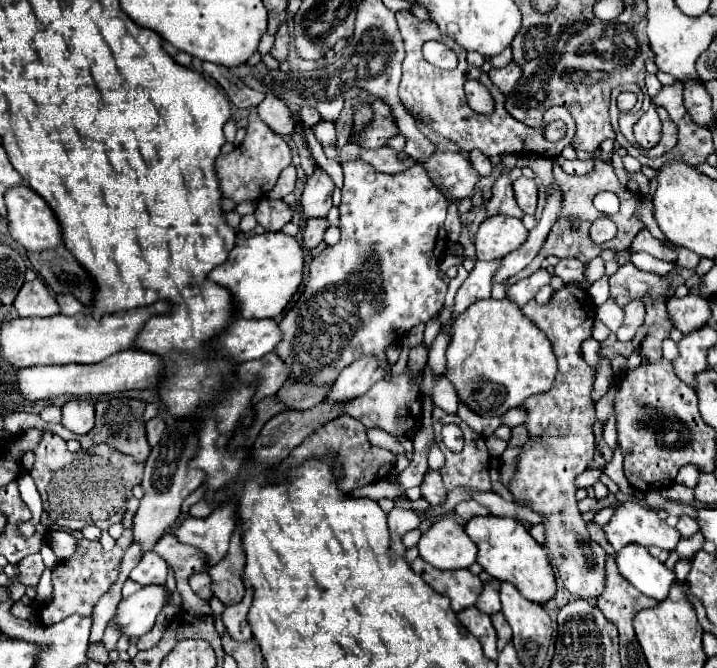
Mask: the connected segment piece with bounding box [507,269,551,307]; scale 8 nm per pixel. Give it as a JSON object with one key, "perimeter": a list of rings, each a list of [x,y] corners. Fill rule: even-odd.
{"perimeter":[[[539,269],[533,275],[529,275],[529,277],[517,281],[517,283],[509,285],[507,297],[511,301],[515,301],[519,307],[523,307],[527,301],[531,301],[535,297],[535,293],[539,291],[539,287],[543,287],[543,285],[549,283],[549,279],[551,279],[551,275],[545,269]]]}

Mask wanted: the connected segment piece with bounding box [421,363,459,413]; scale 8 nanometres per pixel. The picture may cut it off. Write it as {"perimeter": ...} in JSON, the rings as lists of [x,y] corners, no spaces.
{"perimeter":[[[429,363],[425,365],[425,369],[421,373],[421,395],[429,395],[429,399],[433,399],[435,407],[441,407],[447,413],[457,413],[459,397],[457,397],[455,387],[445,377],[439,379],[433,373],[433,369],[429,367]]]}

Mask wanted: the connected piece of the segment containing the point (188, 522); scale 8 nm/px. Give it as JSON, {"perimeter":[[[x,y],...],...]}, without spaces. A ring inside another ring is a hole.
{"perimeter":[[[227,501],[221,507],[217,507],[209,517],[205,519],[193,519],[187,517],[179,529],[175,531],[177,539],[201,549],[207,559],[209,567],[215,565],[229,549],[231,533],[237,525],[237,501]]]}

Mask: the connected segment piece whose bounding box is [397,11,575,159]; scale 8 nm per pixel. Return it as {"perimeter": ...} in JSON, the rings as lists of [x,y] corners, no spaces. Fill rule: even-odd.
{"perimeter":[[[397,11],[397,25],[399,25],[399,31],[401,31],[401,37],[405,41],[405,51],[407,51],[407,57],[403,61],[403,79],[401,79],[401,85],[399,85],[399,99],[401,103],[405,105],[405,109],[423,121],[423,125],[427,125],[433,133],[453,141],[461,151],[469,153],[473,149],[479,149],[483,151],[487,157],[491,155],[503,155],[503,153],[517,153],[517,155],[541,155],[541,157],[547,157],[547,159],[553,159],[553,157],[559,157],[559,153],[563,151],[563,147],[567,147],[575,135],[575,121],[571,119],[569,111],[565,107],[551,107],[545,111],[543,115],[543,125],[555,121],[555,119],[561,119],[565,125],[567,125],[567,133],[561,141],[557,143],[549,143],[543,139],[543,133],[541,129],[531,129],[531,127],[525,127],[523,123],[515,121],[507,111],[505,111],[505,95],[499,91],[499,87],[493,87],[493,81],[489,79],[489,75],[477,67],[471,67],[467,61],[465,61],[465,51],[453,41],[453,39],[447,39],[439,33],[437,25],[435,23],[421,23],[411,11]],[[431,39],[437,39],[441,43],[445,43],[449,49],[453,49],[459,57],[459,65],[457,69],[453,71],[443,71],[443,69],[437,69],[433,65],[429,65],[423,55],[421,55],[421,45],[425,41],[431,41]],[[467,79],[479,79],[485,87],[491,87],[491,95],[495,99],[495,111],[493,115],[477,115],[465,101],[465,91],[463,91],[463,83]]]}

